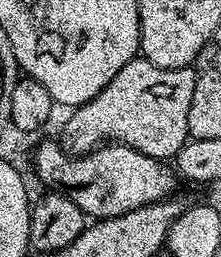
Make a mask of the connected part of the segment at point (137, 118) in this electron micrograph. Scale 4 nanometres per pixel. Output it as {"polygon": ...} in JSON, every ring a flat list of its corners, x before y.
{"polygon":[[136,56,128,64,124,64,124,68,120,68,120,72,116,72,116,76,112,76,110,83,95,98,88,100,83,106,73,107,67,113,70,115,67,116,66,123,62,126,60,145,71,156,75,154,87,154,103,144,117,144,119,146,130,146,133,150,139,150,140,153,146,154,150,158,157,158,159,160,167,160,166,158,173,159,180,152,182,145,190,138,190,133,188,132,188,104,192,104,192,88,196,88,196,74,191,67,156,68,156,64,152,64,147,58]]}

